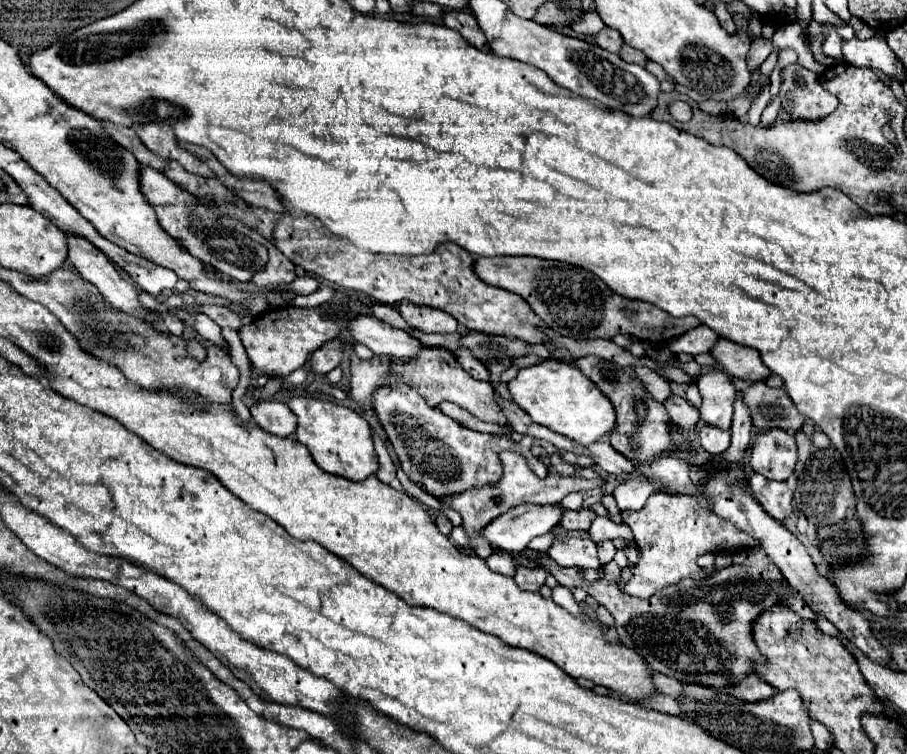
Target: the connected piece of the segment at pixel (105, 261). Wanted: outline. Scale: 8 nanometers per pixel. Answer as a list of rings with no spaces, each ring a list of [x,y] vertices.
[[[67,234],[67,244],[69,244],[69,260],[73,262],[73,266],[77,268],[77,272],[91,284],[95,284],[99,288],[99,292],[103,292],[103,296],[117,308],[117,310],[125,310],[127,314],[135,316],[135,318],[143,318],[147,322],[155,320],[155,314],[147,312],[139,300],[137,300],[137,288],[133,282],[127,282],[123,278],[121,272],[117,272],[117,268],[109,262],[109,258],[97,248],[93,246],[87,238],[79,236],[79,234]]]

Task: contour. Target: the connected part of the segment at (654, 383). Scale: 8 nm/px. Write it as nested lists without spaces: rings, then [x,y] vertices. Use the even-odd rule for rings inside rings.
[[[633,366],[633,372],[641,378],[641,382],[645,384],[647,392],[657,398],[659,402],[665,402],[669,396],[671,396],[671,390],[669,390],[669,382],[655,370],[647,368],[647,366]]]

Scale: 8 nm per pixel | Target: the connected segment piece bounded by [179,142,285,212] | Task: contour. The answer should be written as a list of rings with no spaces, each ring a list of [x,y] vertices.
[[[179,142],[179,146],[191,154],[195,154],[201,162],[205,162],[213,172],[215,172],[215,178],[227,186],[229,190],[233,190],[247,206],[253,206],[253,208],[267,208],[271,212],[283,212],[285,206],[281,204],[279,196],[275,194],[275,190],[267,188],[267,184],[259,182],[259,180],[241,180],[241,178],[235,178],[233,174],[229,174],[221,162],[211,156],[205,148],[199,148],[195,144],[189,144],[189,142]]]

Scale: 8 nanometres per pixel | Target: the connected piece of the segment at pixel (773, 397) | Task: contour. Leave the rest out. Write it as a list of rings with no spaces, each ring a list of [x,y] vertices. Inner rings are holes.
[[[751,382],[751,386],[741,394],[757,430],[783,428],[795,432],[805,422],[783,388],[769,388],[765,382]]]

